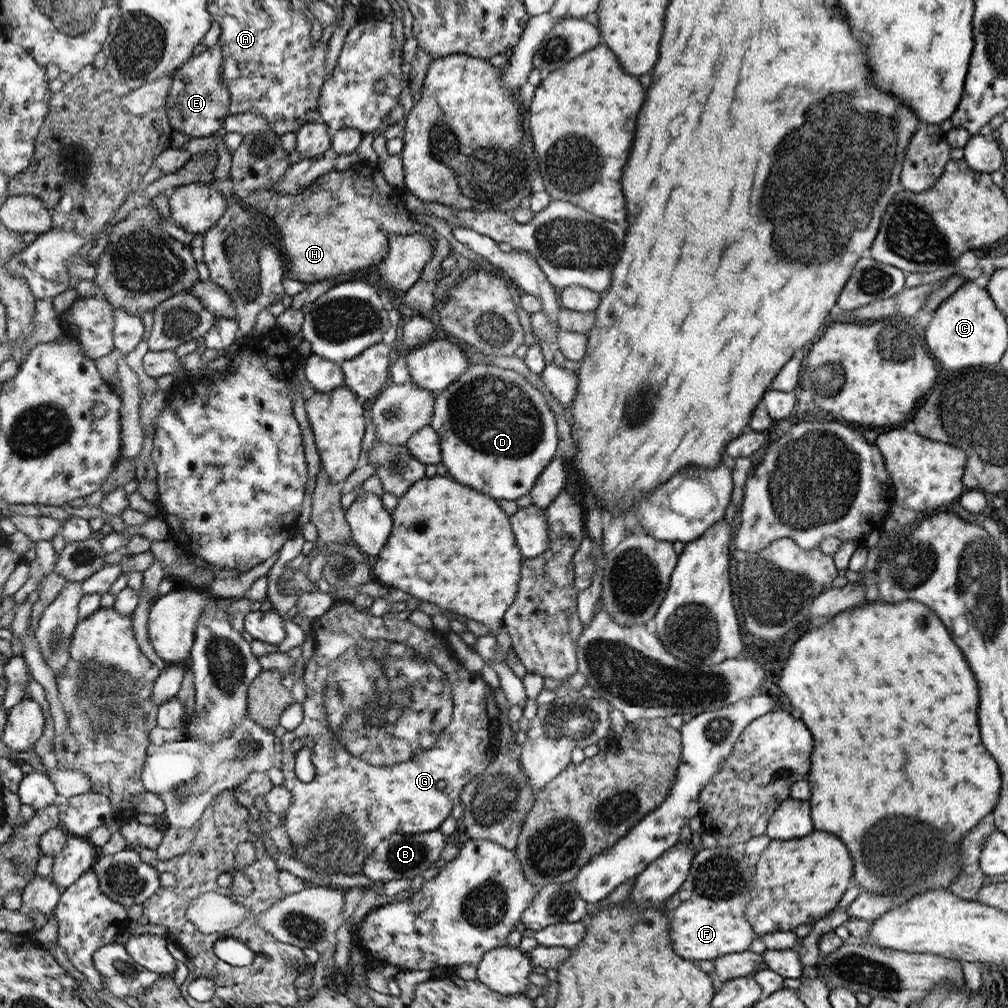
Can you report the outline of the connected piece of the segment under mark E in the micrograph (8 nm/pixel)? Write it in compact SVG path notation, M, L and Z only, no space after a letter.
M217 43L207 47L196 57L190 58L174 72L169 99L165 104L169 123L174 131L180 131L191 138L208 136L222 128L225 118L230 115L231 97L221 77L222 61L221 46Z

